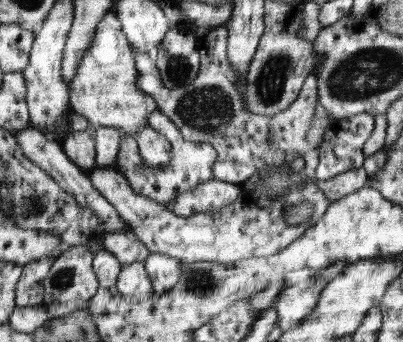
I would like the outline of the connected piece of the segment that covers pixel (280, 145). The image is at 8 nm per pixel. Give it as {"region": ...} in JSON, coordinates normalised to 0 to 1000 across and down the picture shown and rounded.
{"region":[[[558,73],[526,79],[511,99],[494,96],[496,222],[467,257],[417,260],[382,164],[335,152],[342,196],[340,254],[367,272],[402,325],[447,377],[469,412],[524,421],[536,436],[526,515],[583,541],[610,532],[630,503],[660,488],[710,482],[712,459],[730,459],[764,439],[759,395],[774,363],[779,319],[789,310],[787,222],[764,219],[742,287],[685,339],[638,336],[610,319],[605,275],[583,257],[588,211],[576,202],[563,129],[571,96]]]}

